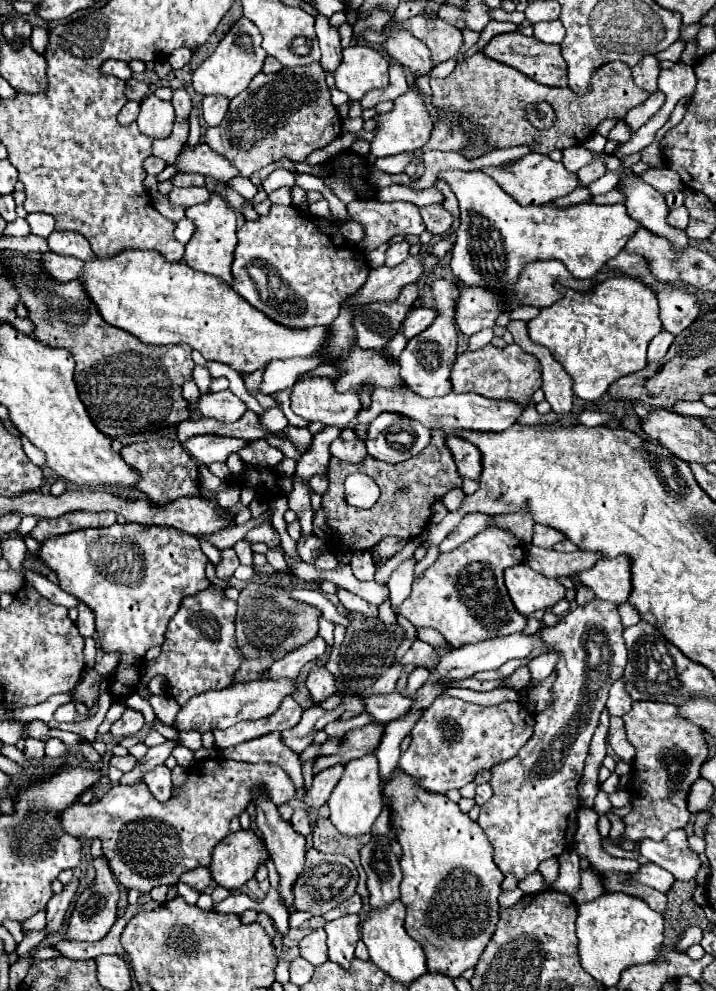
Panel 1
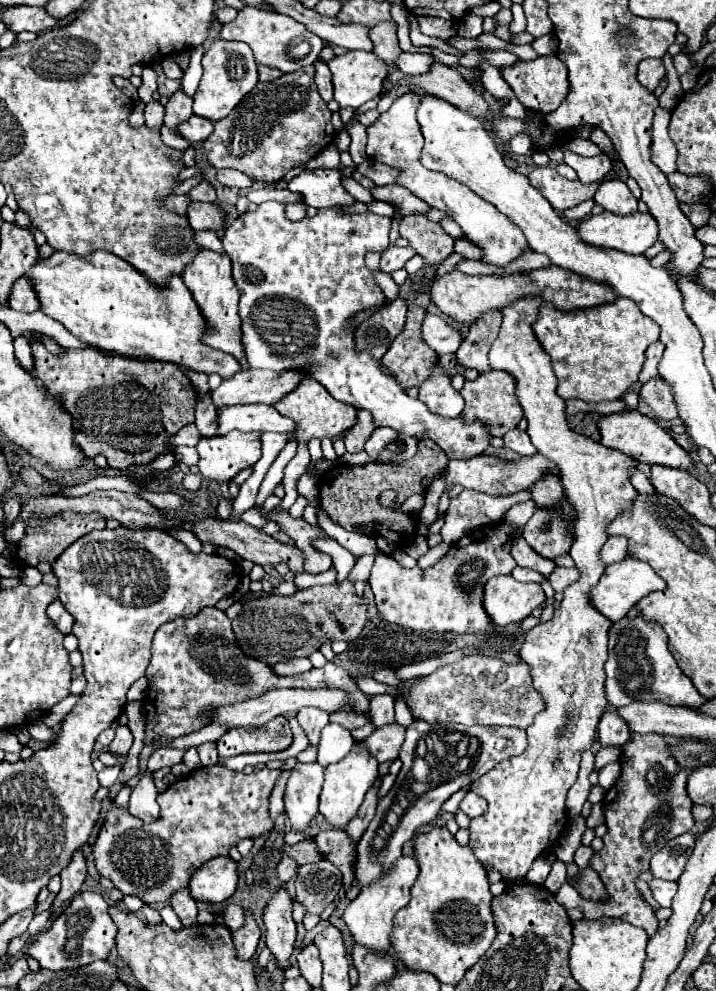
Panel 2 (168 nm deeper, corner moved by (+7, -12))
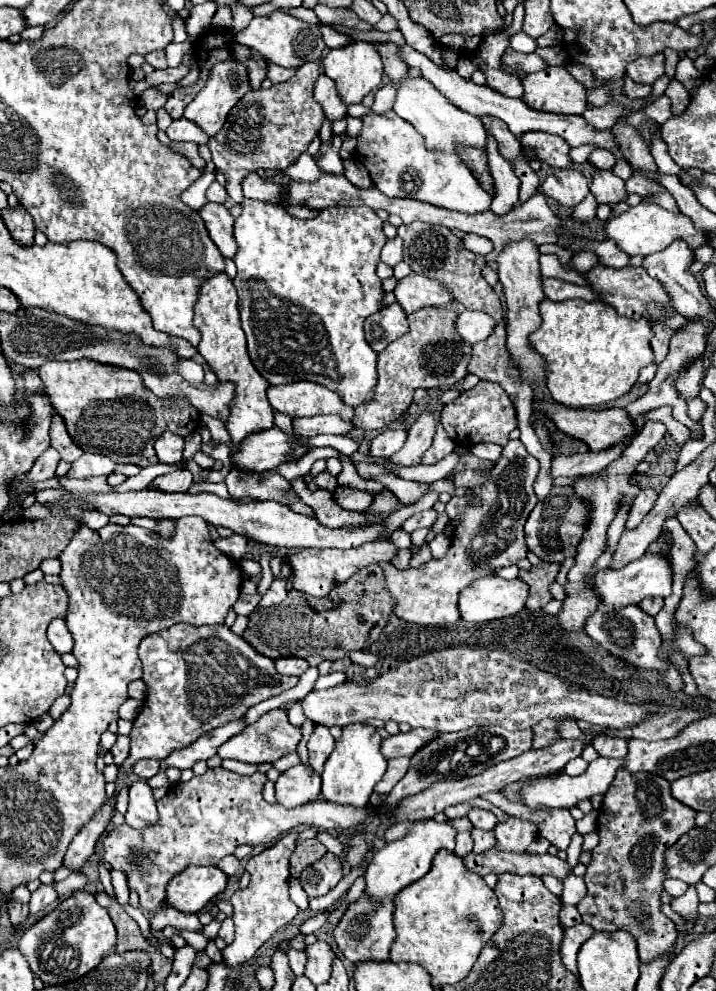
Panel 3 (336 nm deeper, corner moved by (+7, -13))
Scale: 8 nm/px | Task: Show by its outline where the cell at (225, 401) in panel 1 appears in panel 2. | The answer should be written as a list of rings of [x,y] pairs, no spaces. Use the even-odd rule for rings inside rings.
[[[237,405],[225,407],[217,413],[219,435],[225,435],[233,429],[239,431],[295,431],[295,421],[277,413],[273,405]]]

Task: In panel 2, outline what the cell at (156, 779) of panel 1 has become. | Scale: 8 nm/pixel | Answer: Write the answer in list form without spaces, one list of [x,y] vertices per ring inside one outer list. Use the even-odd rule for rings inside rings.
[[[147,773],[139,779],[137,787],[131,793],[129,799],[129,813],[145,823],[153,823],[159,817],[159,805],[155,801],[157,789],[153,785],[153,777]]]

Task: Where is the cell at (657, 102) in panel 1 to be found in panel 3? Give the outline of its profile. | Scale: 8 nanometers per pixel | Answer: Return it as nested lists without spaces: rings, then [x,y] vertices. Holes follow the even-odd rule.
[[[573,168],[551,170],[545,176],[541,190],[545,196],[557,200],[559,204],[575,208],[589,194],[589,182],[581,172],[577,172]]]

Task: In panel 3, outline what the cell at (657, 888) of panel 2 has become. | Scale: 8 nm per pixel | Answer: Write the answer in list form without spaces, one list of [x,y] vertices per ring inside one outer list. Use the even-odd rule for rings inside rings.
[[[667,878],[667,880],[663,882],[663,886],[665,886],[665,890],[667,890],[671,896],[681,896],[681,894],[685,894],[687,888],[689,888],[689,886],[685,886],[685,882],[681,882],[681,880],[671,880],[671,878]]]

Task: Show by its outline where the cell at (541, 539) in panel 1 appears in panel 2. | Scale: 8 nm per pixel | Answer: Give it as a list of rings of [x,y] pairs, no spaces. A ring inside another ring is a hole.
[[[537,509],[533,517],[523,527],[521,535],[533,551],[547,559],[557,559],[567,555],[571,549],[569,523],[557,513],[559,509]]]

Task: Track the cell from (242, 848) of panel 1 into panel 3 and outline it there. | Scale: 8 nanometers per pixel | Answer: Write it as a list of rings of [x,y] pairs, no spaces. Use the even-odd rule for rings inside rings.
[[[189,866],[169,882],[167,904],[197,914],[211,898],[227,886],[227,874],[215,866]]]

